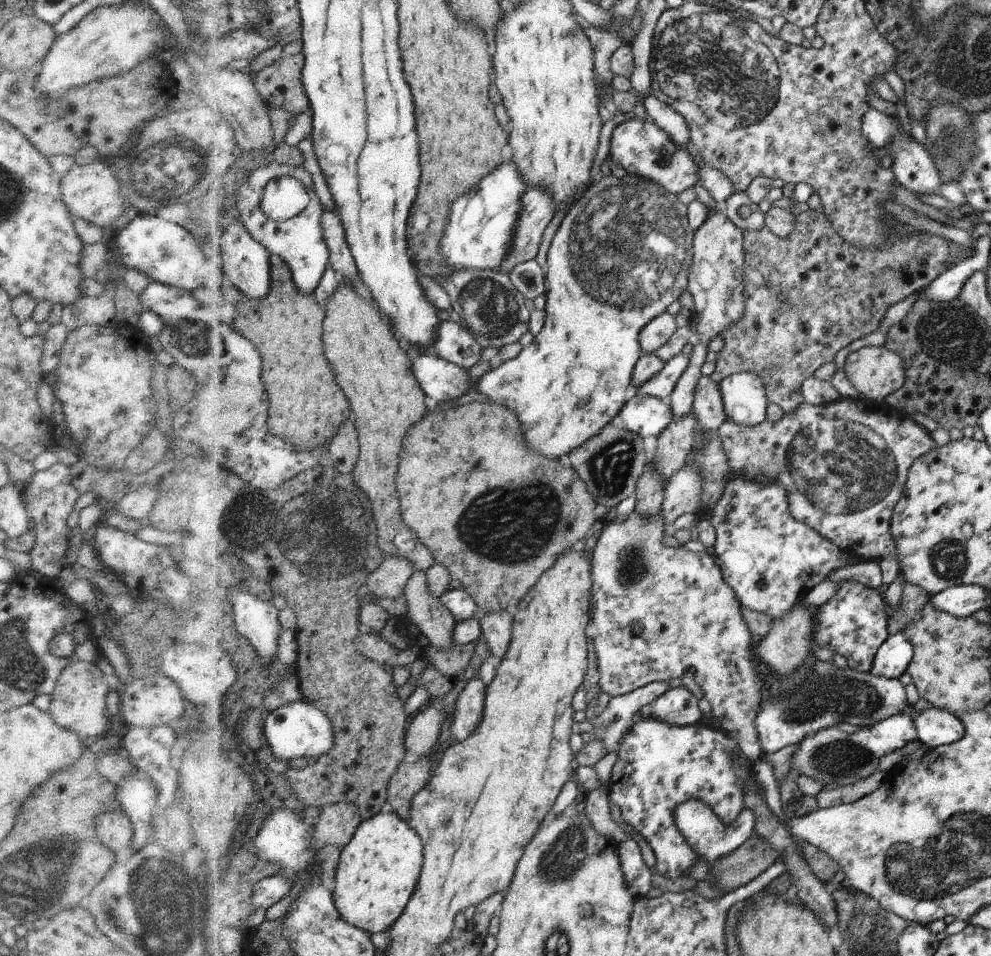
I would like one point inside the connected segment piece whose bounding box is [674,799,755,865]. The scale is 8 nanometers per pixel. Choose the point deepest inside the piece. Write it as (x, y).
(696, 821)

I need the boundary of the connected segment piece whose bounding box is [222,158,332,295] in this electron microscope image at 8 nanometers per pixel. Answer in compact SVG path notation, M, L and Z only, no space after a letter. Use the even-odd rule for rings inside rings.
M273 158L257 169L245 164L238 176L230 183L227 199L222 206L241 219L252 232L254 238L262 242L271 254L280 255L290 264L292 276L302 293L305 295L315 294L320 282L326 277L326 272L331 267L332 250L330 250L328 240L326 240L325 206L316 190L314 176L305 166L290 166L290 164L277 162ZM282 176L292 176L304 182L310 188L312 202L305 212L294 219L284 223L269 222L264 210L262 210L264 190L274 178Z

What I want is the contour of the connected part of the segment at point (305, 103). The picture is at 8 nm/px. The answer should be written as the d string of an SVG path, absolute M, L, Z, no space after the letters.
M303 53L283 56L276 64L258 73L258 91L269 104L286 108L295 116L307 112L311 108L311 100L303 80L306 64Z

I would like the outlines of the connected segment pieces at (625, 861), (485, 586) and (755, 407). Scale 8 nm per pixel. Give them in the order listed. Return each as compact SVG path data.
M633 839L620 842L618 855L621 856L625 884L634 897L646 897L652 888L652 873L644 862L640 844Z
M491 400L487 402L472 402L472 404L466 404L466 406L457 406L450 410L440 411L440 412L429 412L428 416L422 420L422 422L418 423L412 430L408 430L408 436L404 438L404 448L402 448L402 454L400 454L400 468L398 468L398 494L399 497L402 498L402 506L400 506L400 510L402 510L402 518L404 518L404 523L407 528L410 530L414 530L415 534L418 534L418 539L424 546L427 547L433 554L434 558L436 558L436 562L442 564L444 566L448 566L453 579L458 580L458 582L462 583L462 587L472 596L472 600L476 602L478 608L481 608L486 613L497 612L502 610L515 610L517 605L522 601L525 595L529 593L531 589L540 581L542 574L546 573L546 570L553 569L554 562L556 562L556 558L561 557L563 553L566 553L566 550L570 548L578 546L578 540L584 540L586 538L586 534L588 534L588 530L596 524L596 516L594 516L594 508L596 508L596 502L594 502L594 498L590 496L590 492L586 487L586 484L580 479L580 476L576 473L573 467L570 466L569 463L563 461L558 458L548 458L548 456L542 456L542 454L538 454L538 452L533 452L530 450L530 446L526 446L526 438L525 434L522 431L521 420L518 419L516 412L512 411L508 407L504 407L499 403L493 403Z
M738 372L720 382L727 420L740 426L754 427L766 419L765 382L758 374Z

